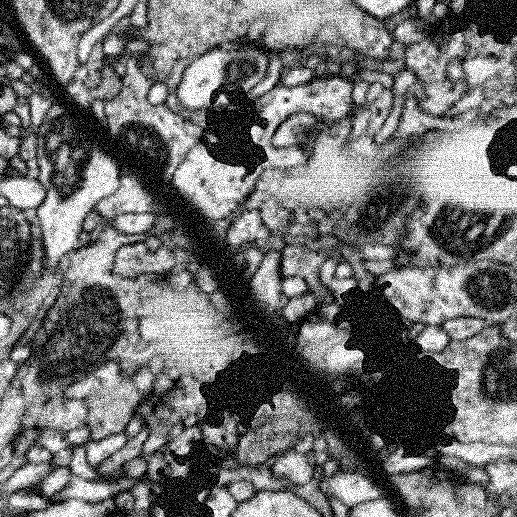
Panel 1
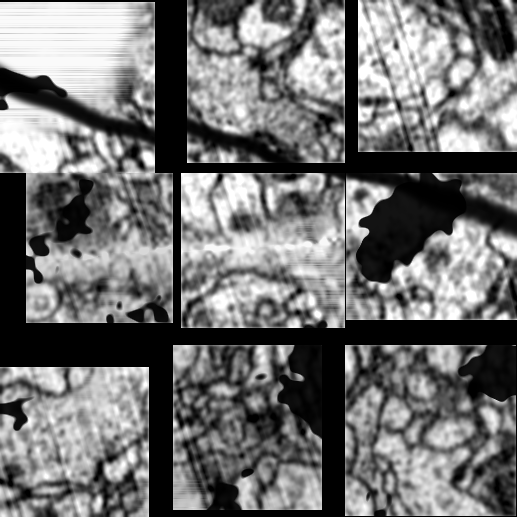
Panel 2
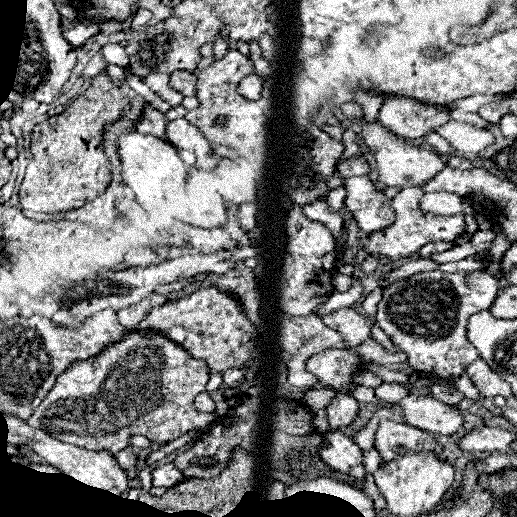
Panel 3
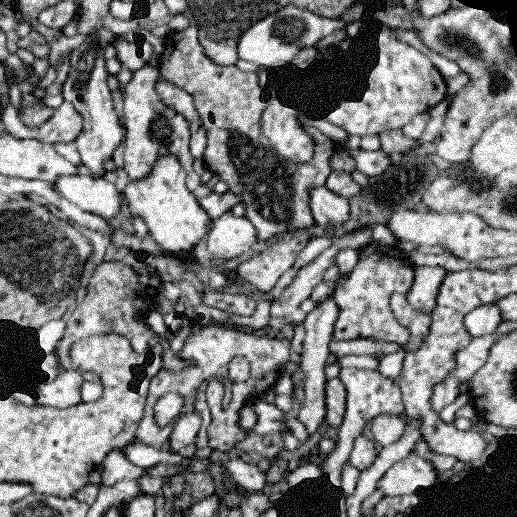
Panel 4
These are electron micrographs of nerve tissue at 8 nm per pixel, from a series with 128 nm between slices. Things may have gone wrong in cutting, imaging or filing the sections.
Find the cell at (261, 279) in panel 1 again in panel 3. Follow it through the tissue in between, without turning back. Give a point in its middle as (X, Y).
(343, 411)

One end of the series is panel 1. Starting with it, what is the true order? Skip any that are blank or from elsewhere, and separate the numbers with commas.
1, 4, 2, 3

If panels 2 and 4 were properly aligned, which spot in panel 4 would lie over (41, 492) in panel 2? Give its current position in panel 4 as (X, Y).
(37, 508)

